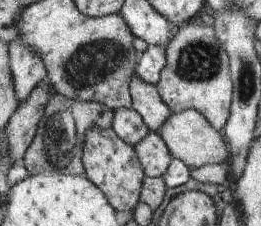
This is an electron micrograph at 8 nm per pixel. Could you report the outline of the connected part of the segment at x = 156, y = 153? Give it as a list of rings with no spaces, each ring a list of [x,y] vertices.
[[[149,132],[134,150],[146,177],[162,177],[172,160],[167,145],[158,132]]]

